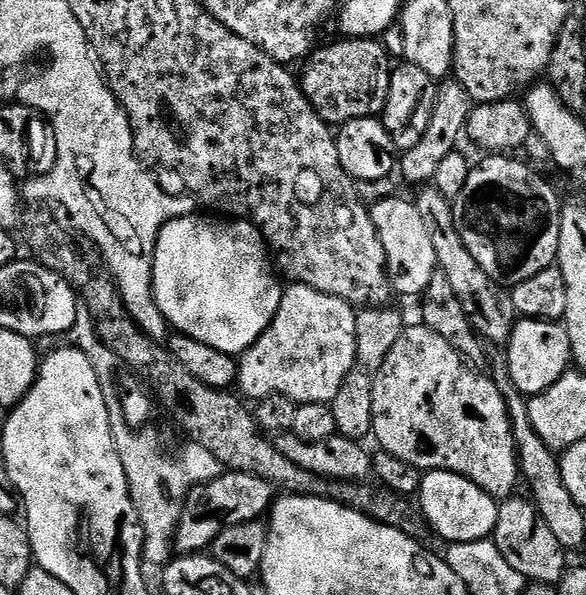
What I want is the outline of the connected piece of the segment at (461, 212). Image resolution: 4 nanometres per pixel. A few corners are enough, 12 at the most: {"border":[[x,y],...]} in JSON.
{"border":[[492,153],[452,203],[496,283],[556,263],[562,199]]}

